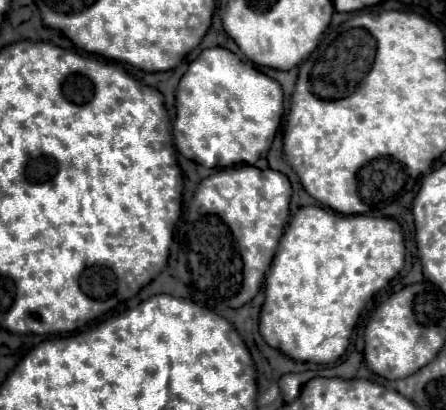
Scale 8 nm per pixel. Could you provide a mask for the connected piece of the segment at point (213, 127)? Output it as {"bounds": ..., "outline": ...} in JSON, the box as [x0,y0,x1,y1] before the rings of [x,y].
{"bounds":[175,48,283,168],"outline":[[[227,48],[203,50],[177,86],[175,148],[205,168],[255,164],[273,142],[283,116],[281,86]]]}

